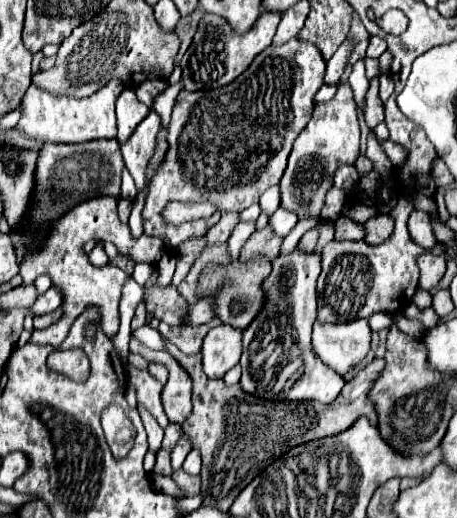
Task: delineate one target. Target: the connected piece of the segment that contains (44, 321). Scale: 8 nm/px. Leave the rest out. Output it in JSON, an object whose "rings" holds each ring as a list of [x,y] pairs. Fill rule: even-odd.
{"rings":[[[61,308],[55,310],[55,312],[51,312],[51,314],[35,316],[35,318],[33,318],[33,326],[35,326],[35,330],[45,330],[45,328],[49,328],[51,324],[55,324],[59,318],[61,318]]]}

